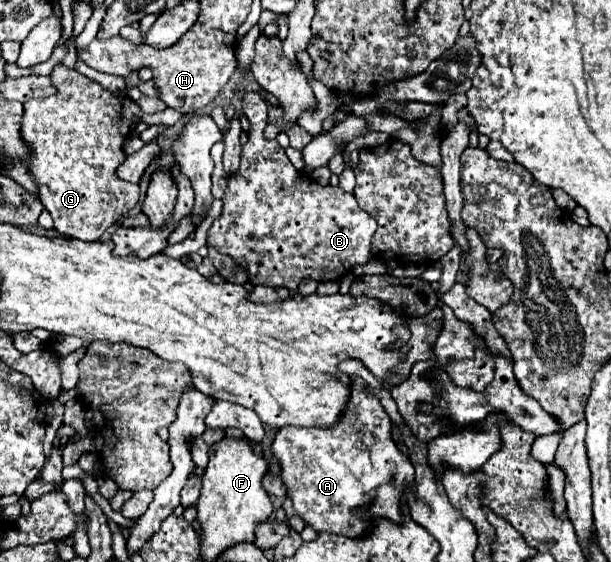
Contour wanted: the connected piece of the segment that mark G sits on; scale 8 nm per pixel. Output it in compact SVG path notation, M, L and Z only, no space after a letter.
M63 64L53 70L51 82L57 88L55 96L25 102L21 136L29 146L27 170L37 184L45 210L53 216L55 230L83 242L95 242L109 226L127 216L139 200L139 184L115 178L117 166L125 160L123 142L131 132L131 124L143 120L173 126L181 114L171 108L151 116L143 114L127 96L117 98Z

